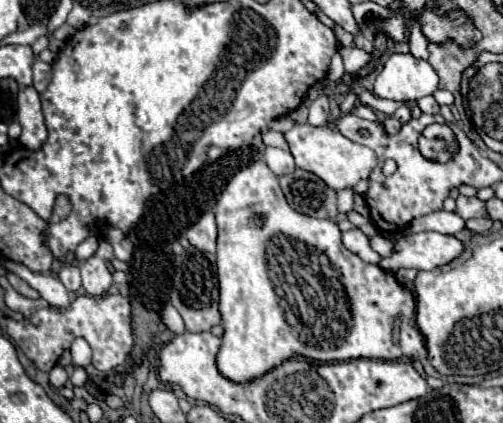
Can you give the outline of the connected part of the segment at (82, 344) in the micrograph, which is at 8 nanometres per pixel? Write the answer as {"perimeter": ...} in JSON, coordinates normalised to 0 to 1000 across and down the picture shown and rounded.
{"perimeter":[[[147,804],[143,818],[139,818],[139,837],[143,837],[143,856],[147,865],[163,865],[171,870],[179,861],[179,846],[183,846],[183,832],[179,832],[179,818],[171,804]]]}

